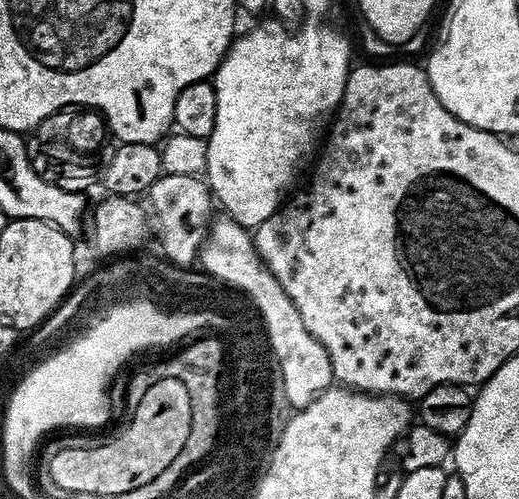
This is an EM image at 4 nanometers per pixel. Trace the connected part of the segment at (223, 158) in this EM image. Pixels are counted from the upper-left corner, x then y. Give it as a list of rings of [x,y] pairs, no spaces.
[[[277,20],[269,21],[252,27],[247,34],[239,33],[235,37],[234,41],[226,49],[226,54],[223,56],[222,62],[219,64],[218,70],[212,79],[214,91],[216,92],[216,128],[212,128],[212,136],[206,139],[206,168],[204,178],[209,185],[211,195],[216,199],[217,205],[219,202],[226,209],[223,210],[225,217],[236,220],[236,224],[247,228],[257,228],[260,224],[264,224],[264,220],[268,220],[268,216],[276,213],[287,197],[286,189],[297,180],[298,173],[306,165],[306,169],[311,165],[312,159],[315,157],[316,151],[319,149],[320,143],[327,133],[338,106],[342,102],[346,81],[352,69],[349,40],[340,31],[333,30],[330,26],[325,26],[322,23],[325,21],[310,20],[305,24],[299,25],[297,28],[291,28],[285,22]]]

